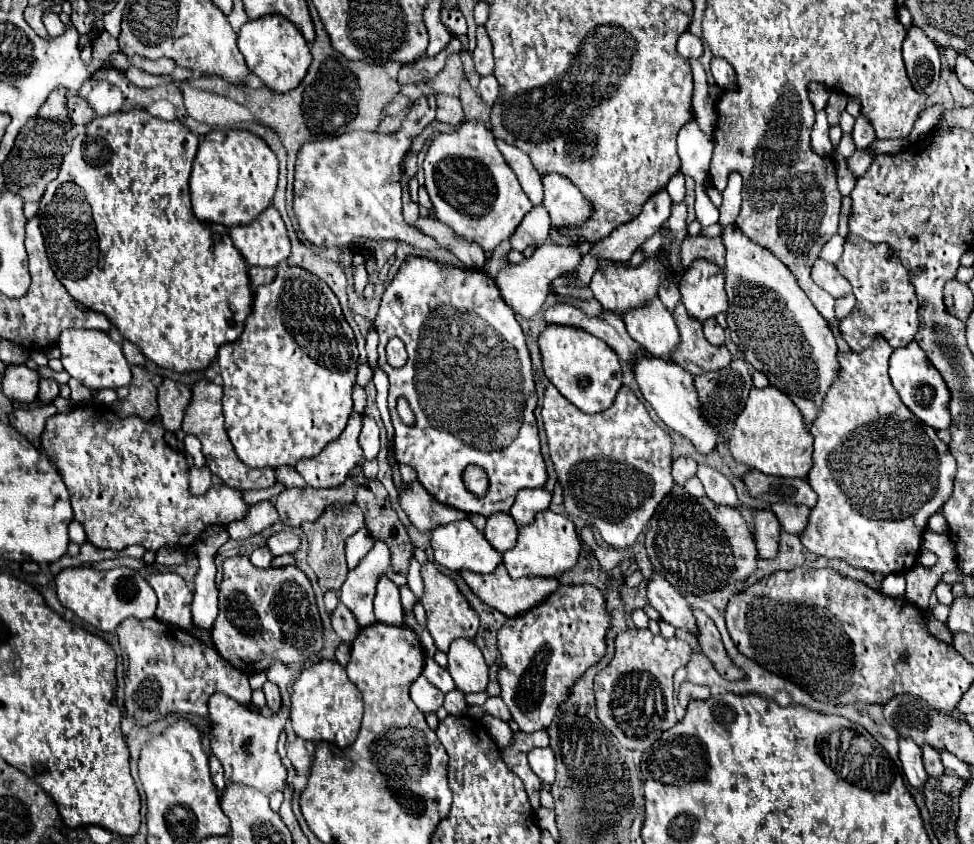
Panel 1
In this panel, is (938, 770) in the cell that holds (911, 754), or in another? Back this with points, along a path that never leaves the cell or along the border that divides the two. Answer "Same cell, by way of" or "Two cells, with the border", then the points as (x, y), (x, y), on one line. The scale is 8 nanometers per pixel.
Two cells, with the border (921, 745), (921, 749), (923, 752), (924, 768), (926, 769), (926, 772), (929, 774), (929, 776)

